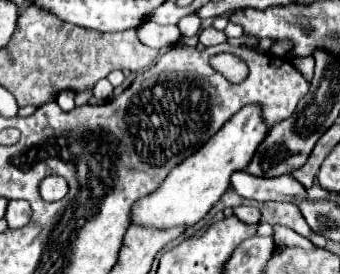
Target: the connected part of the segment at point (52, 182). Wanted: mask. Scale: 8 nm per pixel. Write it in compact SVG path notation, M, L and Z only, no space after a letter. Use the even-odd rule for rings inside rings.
M48 176L39 185L41 197L47 202L61 200L69 192L69 186L60 176Z

